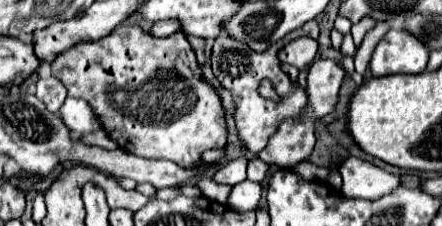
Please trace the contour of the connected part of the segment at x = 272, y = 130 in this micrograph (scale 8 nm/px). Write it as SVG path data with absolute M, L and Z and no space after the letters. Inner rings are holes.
M311 19L309 23L305 23L303 27L299 27L297 31L285 35L285 39L281 39L281 43L273 43L273 47L269 47L263 53L255 53L249 51L245 45L237 43L235 39L231 39L229 35L219 35L215 39L215 45L211 49L211 65L213 65L213 73L217 77L217 81L227 87L235 101L237 101L237 115L235 115L235 123L239 129L239 137L243 141L243 147L249 151L263 151L267 147L267 141L271 135L277 133L281 121L284 119L298 117L298 115L305 109L307 105L307 95L303 89L293 89L291 79L283 73L281 69L281 61L277 57L277 53L293 39L297 37L313 37L319 39L319 25L315 19ZM263 79L269 79L273 83L273 89L277 95L283 95L283 103L273 103L271 99L265 99L259 93L259 85Z

